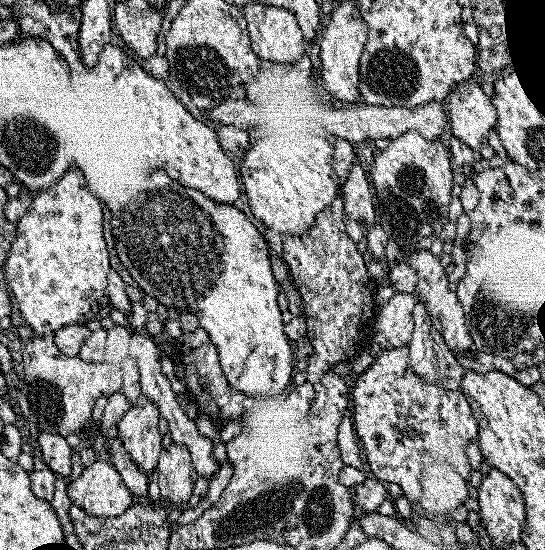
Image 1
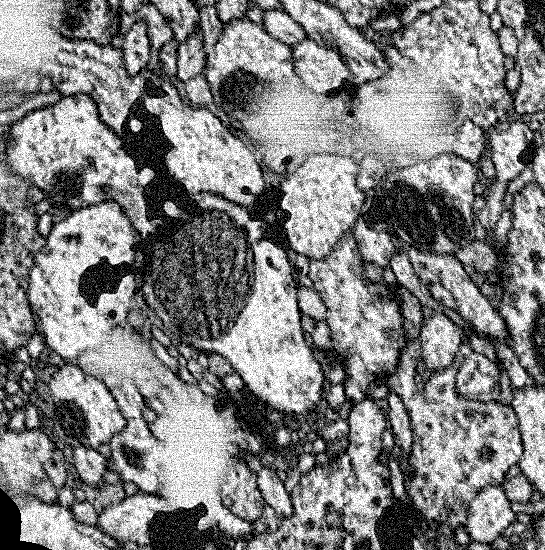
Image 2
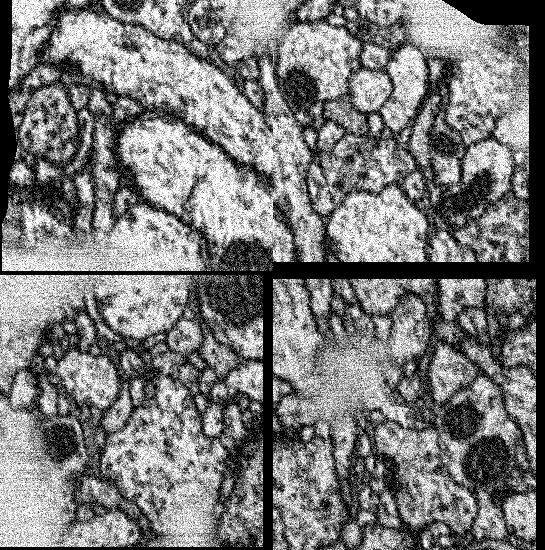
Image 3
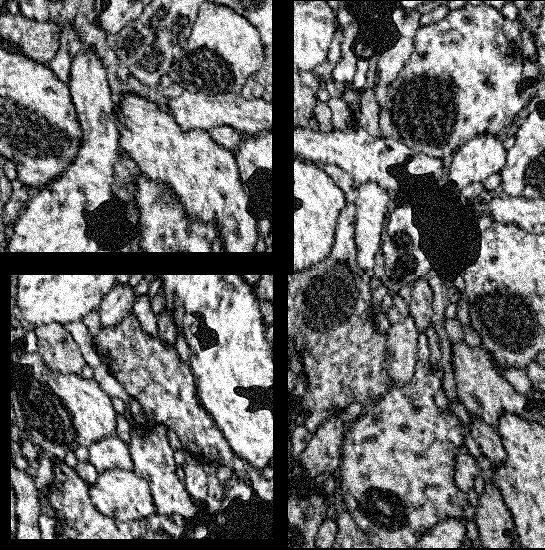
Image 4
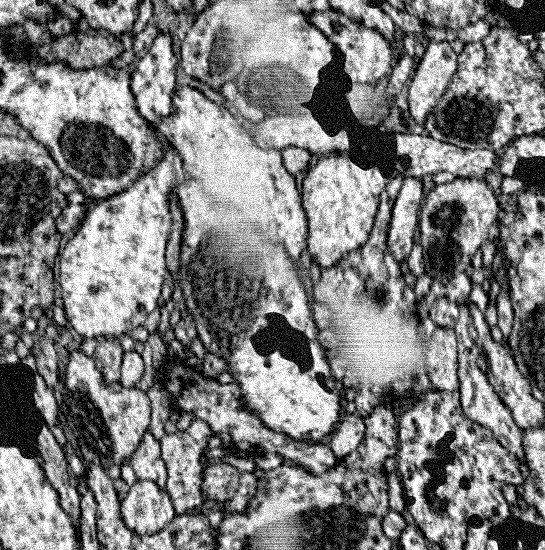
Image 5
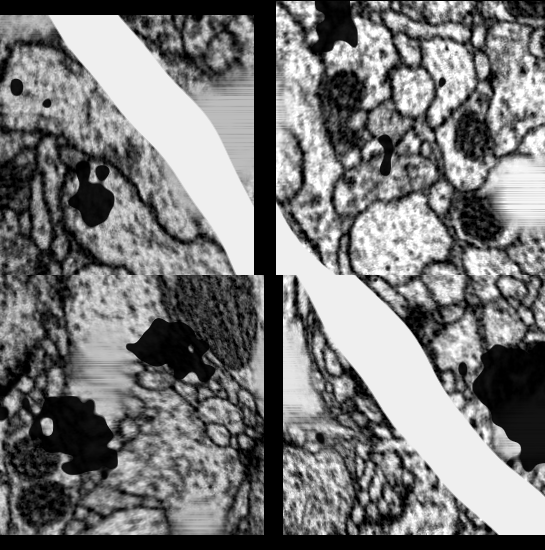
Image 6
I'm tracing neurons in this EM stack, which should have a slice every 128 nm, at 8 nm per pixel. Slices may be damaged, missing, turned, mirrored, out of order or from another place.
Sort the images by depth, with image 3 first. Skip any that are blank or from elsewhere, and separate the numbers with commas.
3, 6, 2, 1, 5, 4

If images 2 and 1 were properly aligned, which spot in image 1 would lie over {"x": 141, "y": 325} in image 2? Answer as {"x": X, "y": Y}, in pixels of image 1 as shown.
{"x": 118, "y": 295}

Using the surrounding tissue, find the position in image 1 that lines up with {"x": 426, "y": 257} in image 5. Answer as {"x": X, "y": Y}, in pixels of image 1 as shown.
{"x": 389, "y": 226}

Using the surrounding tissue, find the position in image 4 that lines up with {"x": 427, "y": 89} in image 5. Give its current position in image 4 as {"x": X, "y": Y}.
{"x": 380, "y": 79}

